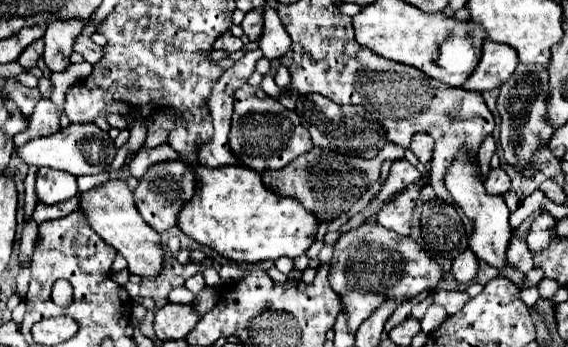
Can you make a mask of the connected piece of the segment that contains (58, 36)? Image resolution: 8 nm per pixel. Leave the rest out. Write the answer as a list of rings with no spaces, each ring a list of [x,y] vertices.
[[[54,21],[48,23],[46,35],[44,35],[44,63],[50,71],[62,73],[70,65],[70,55],[74,53],[74,39],[80,35],[82,27],[86,23],[80,21]]]

